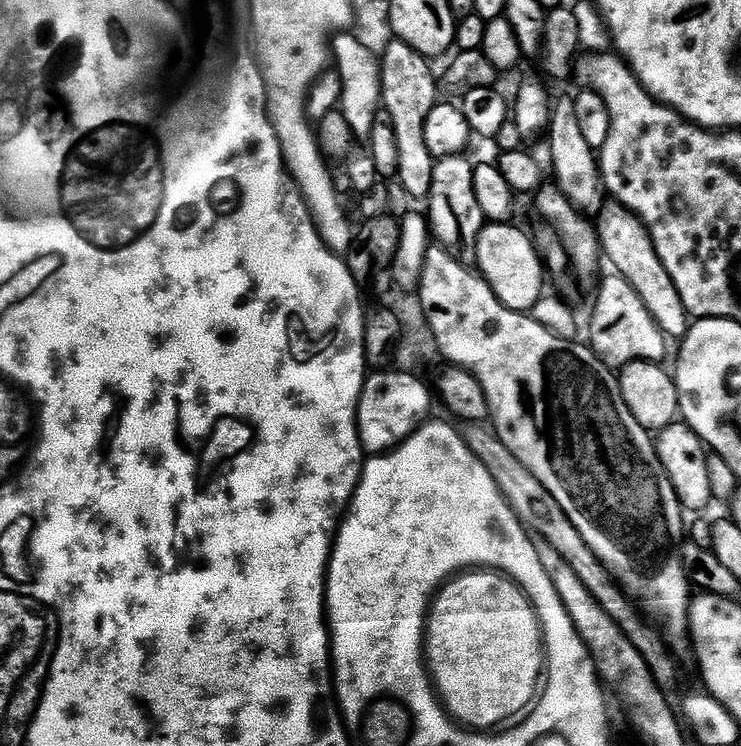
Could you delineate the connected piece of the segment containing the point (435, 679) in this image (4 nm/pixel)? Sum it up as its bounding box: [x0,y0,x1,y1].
[424,570,546,730]

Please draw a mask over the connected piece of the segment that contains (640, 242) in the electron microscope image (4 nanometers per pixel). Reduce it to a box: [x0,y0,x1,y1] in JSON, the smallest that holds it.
[594,198,690,338]

